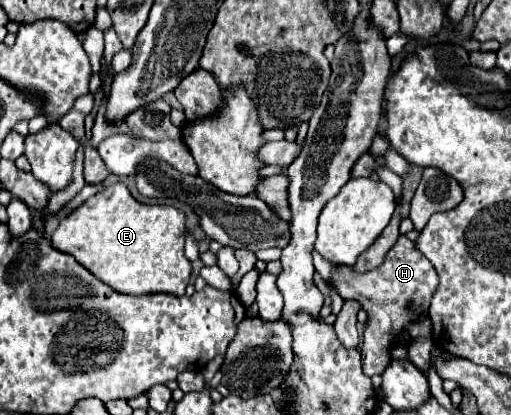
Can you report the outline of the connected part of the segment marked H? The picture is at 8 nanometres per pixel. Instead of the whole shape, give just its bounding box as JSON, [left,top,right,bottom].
[312,235,438,377]

